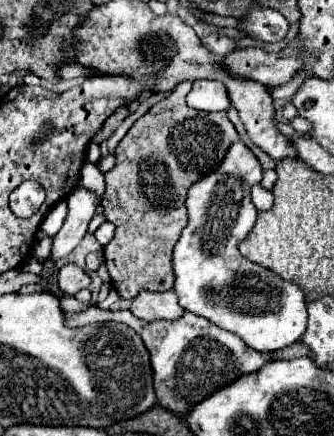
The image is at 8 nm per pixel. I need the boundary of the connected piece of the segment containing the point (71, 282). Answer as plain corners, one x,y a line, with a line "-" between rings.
66,264
58,272
58,288
66,294
76,294
82,288
90,286
90,276
76,264

